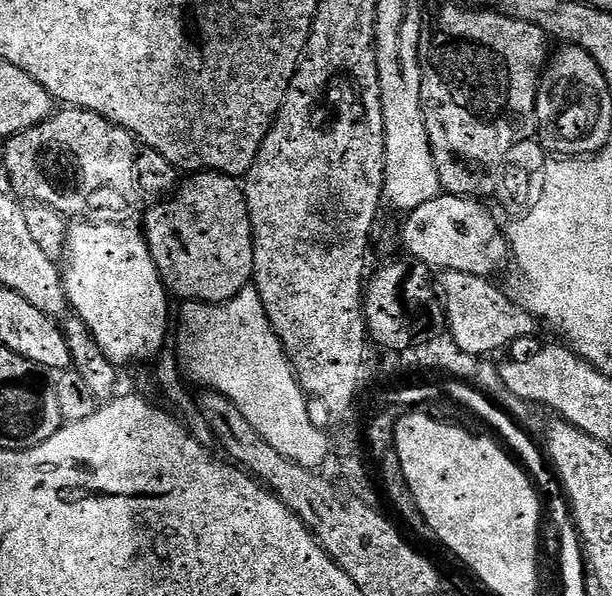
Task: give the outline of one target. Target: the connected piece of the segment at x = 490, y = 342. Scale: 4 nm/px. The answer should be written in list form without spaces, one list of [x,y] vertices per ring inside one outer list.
[[[451,269],[437,272],[432,281],[435,294],[448,297],[448,302],[444,305],[447,334],[464,354],[477,358],[504,347],[509,348],[514,342],[531,336],[531,332],[538,327],[536,320],[524,312],[521,306],[507,307],[507,297],[491,283],[489,278]]]

